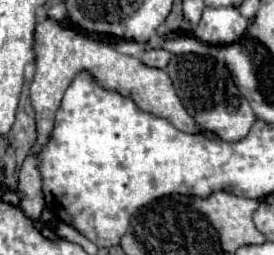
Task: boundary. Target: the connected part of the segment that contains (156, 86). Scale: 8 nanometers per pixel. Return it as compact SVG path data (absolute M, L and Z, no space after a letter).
M43 20L41 24L37 24L33 50L35 50L37 72L31 82L31 104L35 108L37 140L21 166L19 186L17 186L19 194L21 194L19 206L25 212L25 216L29 216L29 218L33 218L33 202L43 202L41 172L39 172L41 148L49 142L49 136L53 132L53 116L61 104L65 88L69 88L69 84L73 82L73 76L77 76L77 72L83 72L83 70L93 72L93 78L97 80L97 84L101 84L101 88L117 90L117 92L121 92L121 96L129 96L143 112L149 112L153 116L161 116L161 118L169 120L177 130L201 132L201 128L195 124L195 120L185 112L167 72L159 70L159 68L149 68L143 62L139 62L137 58L117 52L111 42L99 42L85 34L79 34L73 28L63 28L59 22Z

